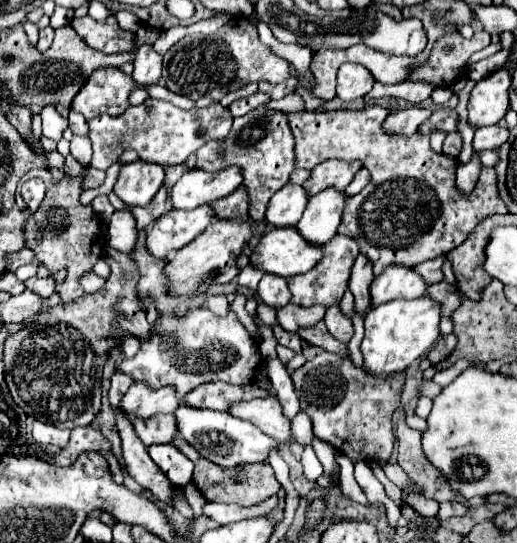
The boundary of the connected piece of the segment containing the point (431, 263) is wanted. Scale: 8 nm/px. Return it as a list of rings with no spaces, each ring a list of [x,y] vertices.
[[[439,256],[439,258],[433,258],[433,260],[425,260],[421,264],[415,266],[415,270],[423,276],[423,280],[431,286],[431,284],[437,284],[443,280],[443,262],[447,260],[447,256]]]

